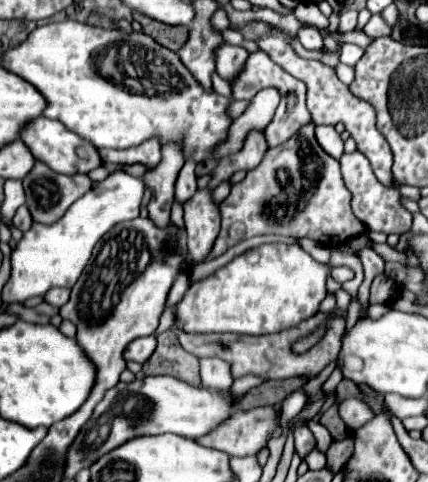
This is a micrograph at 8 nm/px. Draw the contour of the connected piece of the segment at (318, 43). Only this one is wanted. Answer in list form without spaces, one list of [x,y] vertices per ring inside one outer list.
[[[302,24],[302,28],[298,30],[298,40],[308,50],[322,48],[322,34],[320,34],[318,28],[314,28],[310,24]]]

